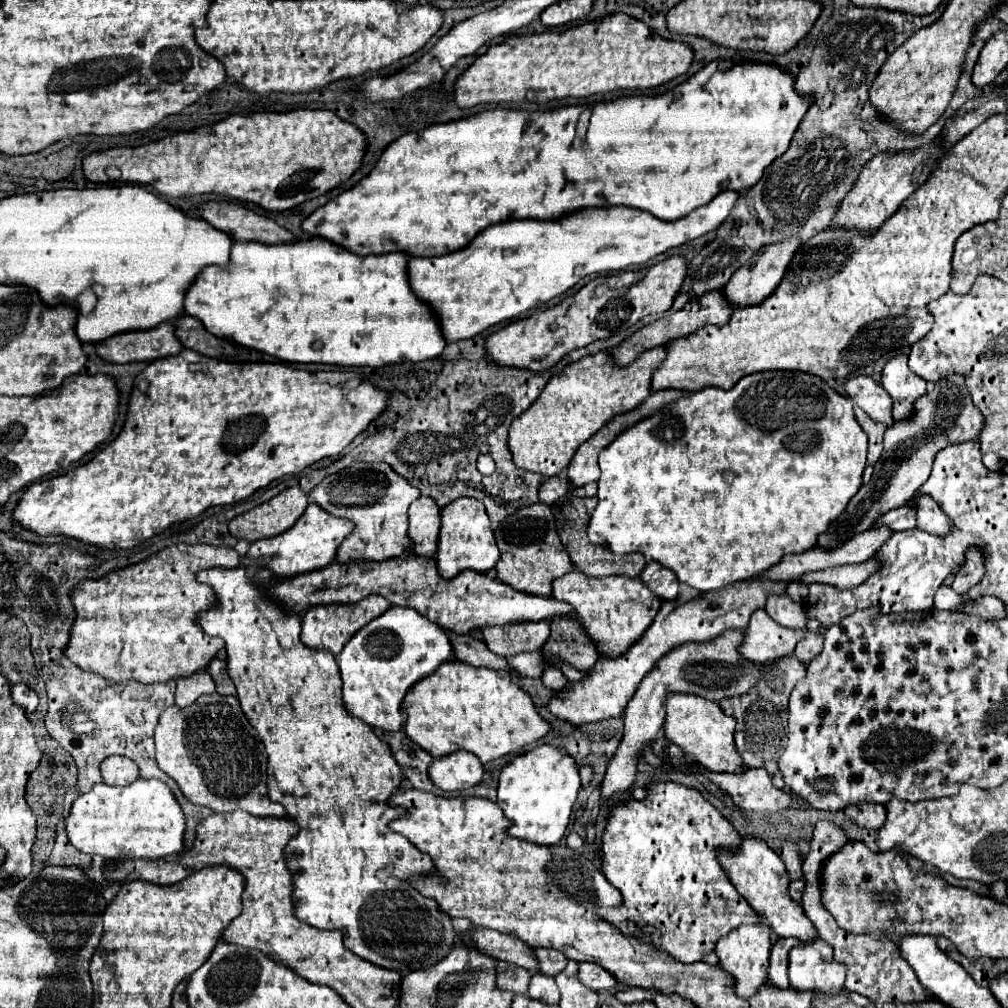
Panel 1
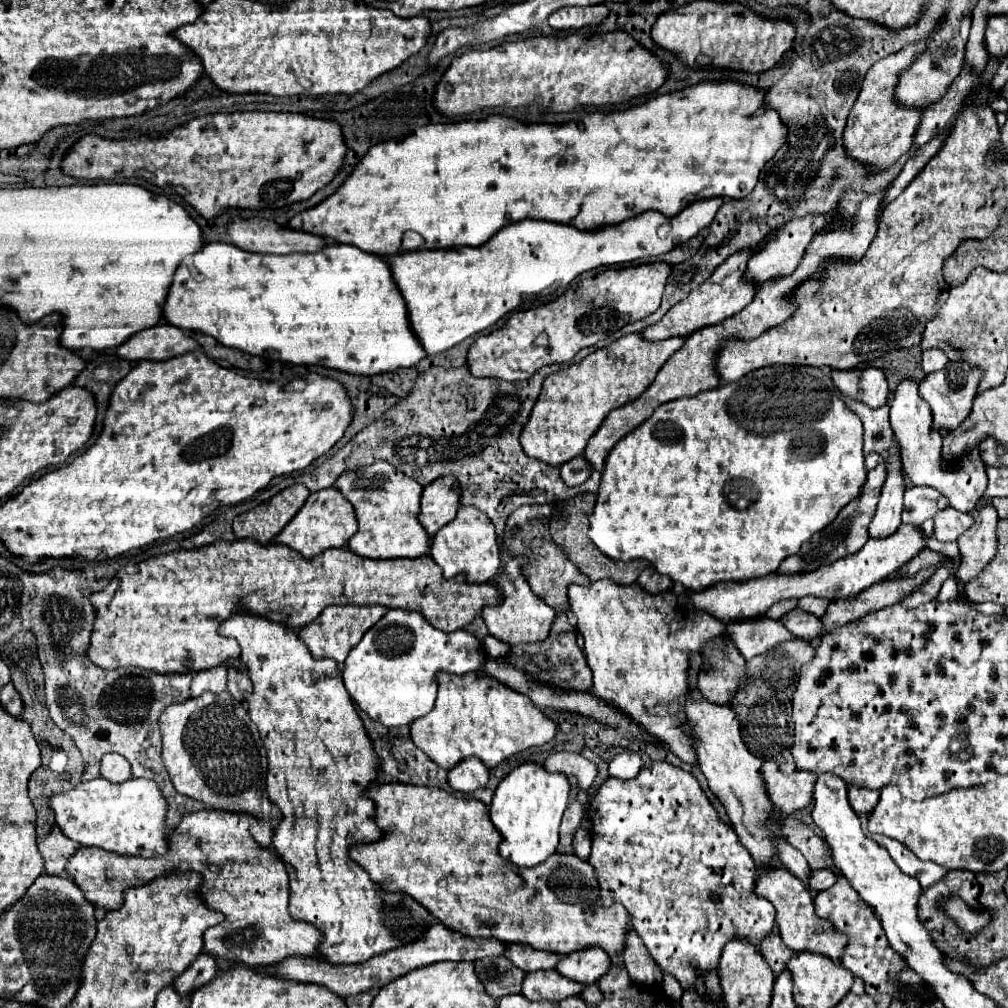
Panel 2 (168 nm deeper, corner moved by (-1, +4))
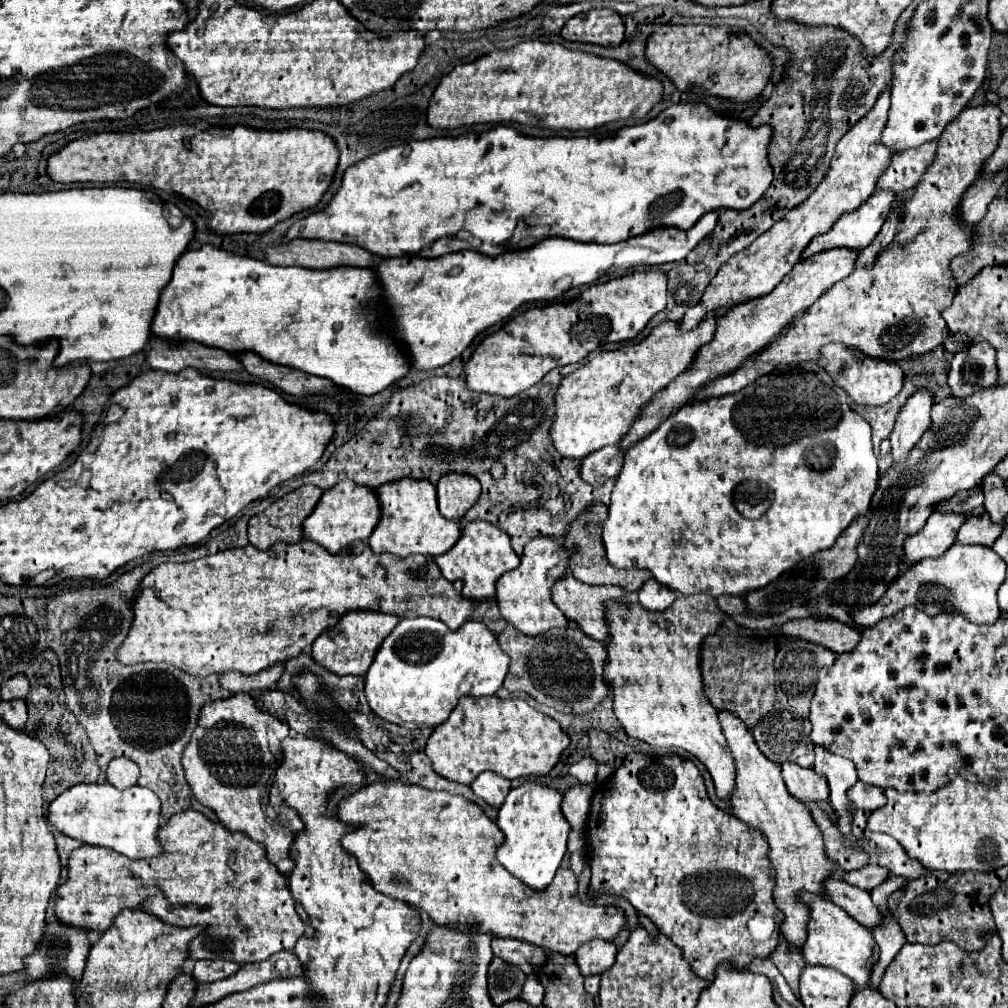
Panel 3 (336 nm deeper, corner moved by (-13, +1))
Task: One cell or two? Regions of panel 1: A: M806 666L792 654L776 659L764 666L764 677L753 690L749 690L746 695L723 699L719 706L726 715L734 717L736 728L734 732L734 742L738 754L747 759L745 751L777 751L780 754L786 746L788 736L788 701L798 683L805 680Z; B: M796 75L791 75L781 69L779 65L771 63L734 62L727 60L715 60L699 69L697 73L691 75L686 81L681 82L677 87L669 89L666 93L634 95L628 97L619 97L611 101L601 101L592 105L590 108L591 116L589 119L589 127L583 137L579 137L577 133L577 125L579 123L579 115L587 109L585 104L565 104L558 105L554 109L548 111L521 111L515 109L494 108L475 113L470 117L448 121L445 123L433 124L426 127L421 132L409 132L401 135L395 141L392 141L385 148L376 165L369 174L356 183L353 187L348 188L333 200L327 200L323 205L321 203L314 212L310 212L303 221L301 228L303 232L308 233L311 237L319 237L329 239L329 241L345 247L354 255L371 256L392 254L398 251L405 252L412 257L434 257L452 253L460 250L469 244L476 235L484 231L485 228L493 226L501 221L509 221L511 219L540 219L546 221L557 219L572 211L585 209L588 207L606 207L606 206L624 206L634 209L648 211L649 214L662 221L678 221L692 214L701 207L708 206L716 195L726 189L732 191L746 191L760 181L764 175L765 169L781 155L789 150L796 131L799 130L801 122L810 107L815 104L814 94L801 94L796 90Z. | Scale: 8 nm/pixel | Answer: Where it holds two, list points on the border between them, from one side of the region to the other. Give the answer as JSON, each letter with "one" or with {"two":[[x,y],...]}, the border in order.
{"A":"one","B":"one"}

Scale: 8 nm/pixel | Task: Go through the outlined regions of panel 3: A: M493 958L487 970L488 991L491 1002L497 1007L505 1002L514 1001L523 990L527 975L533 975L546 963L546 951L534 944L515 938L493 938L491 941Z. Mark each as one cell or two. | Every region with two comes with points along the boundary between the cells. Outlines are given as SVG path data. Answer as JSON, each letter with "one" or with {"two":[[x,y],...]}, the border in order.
{"A":{"two":[[493,957],[500,957],[511,964],[515,964],[527,974]]}}

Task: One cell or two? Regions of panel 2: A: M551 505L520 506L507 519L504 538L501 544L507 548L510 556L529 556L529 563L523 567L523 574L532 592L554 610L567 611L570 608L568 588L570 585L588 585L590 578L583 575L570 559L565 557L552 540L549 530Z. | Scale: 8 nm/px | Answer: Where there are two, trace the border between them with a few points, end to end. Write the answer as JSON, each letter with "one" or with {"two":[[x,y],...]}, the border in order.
{"A":"one"}

